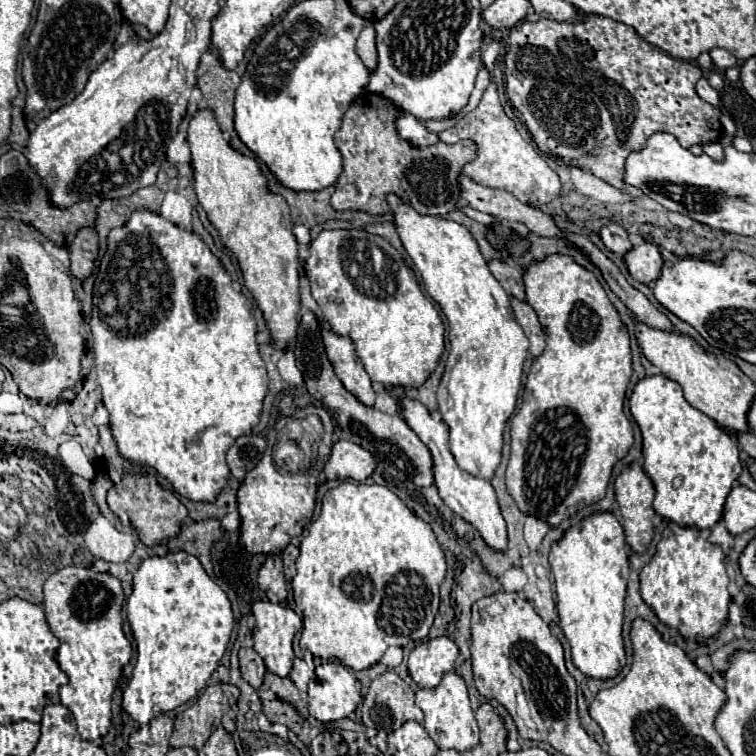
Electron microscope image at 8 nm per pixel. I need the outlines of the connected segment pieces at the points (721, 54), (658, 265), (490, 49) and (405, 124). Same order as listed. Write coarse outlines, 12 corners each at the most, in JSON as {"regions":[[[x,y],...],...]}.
{"regions":[[[712,49],[714,65],[736,67],[738,59],[726,49]],[[644,243],[624,255],[634,281],[650,285],[662,275],[658,245]],[[492,41],[484,47],[482,65],[490,75],[498,57],[500,43]],[[404,113],[398,121],[402,139],[416,147],[434,145],[436,133],[430,133],[420,119]]]}

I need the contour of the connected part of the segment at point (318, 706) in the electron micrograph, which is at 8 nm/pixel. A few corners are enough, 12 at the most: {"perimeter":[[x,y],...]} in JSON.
{"perimeter":[[324,661],[308,685],[320,723],[344,719],[362,701],[358,679]]}

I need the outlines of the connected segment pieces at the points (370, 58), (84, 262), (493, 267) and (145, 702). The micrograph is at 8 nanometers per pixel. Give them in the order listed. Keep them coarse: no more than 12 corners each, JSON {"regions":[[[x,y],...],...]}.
{"regions":[[[364,27],[356,53],[370,71],[376,71],[376,31]],[[78,229],[70,245],[70,273],[90,275],[98,255],[98,233]],[[500,259],[488,263],[508,295],[524,301],[522,273]],[[186,551],[148,557],[126,617],[122,707],[148,723],[192,699],[234,627]]]}

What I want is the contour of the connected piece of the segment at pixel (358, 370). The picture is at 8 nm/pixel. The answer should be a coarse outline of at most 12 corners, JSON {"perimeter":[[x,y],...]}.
{"perimeter":[[322,323],[326,355],[338,379],[364,405],[374,405],[372,381],[352,341]]}

